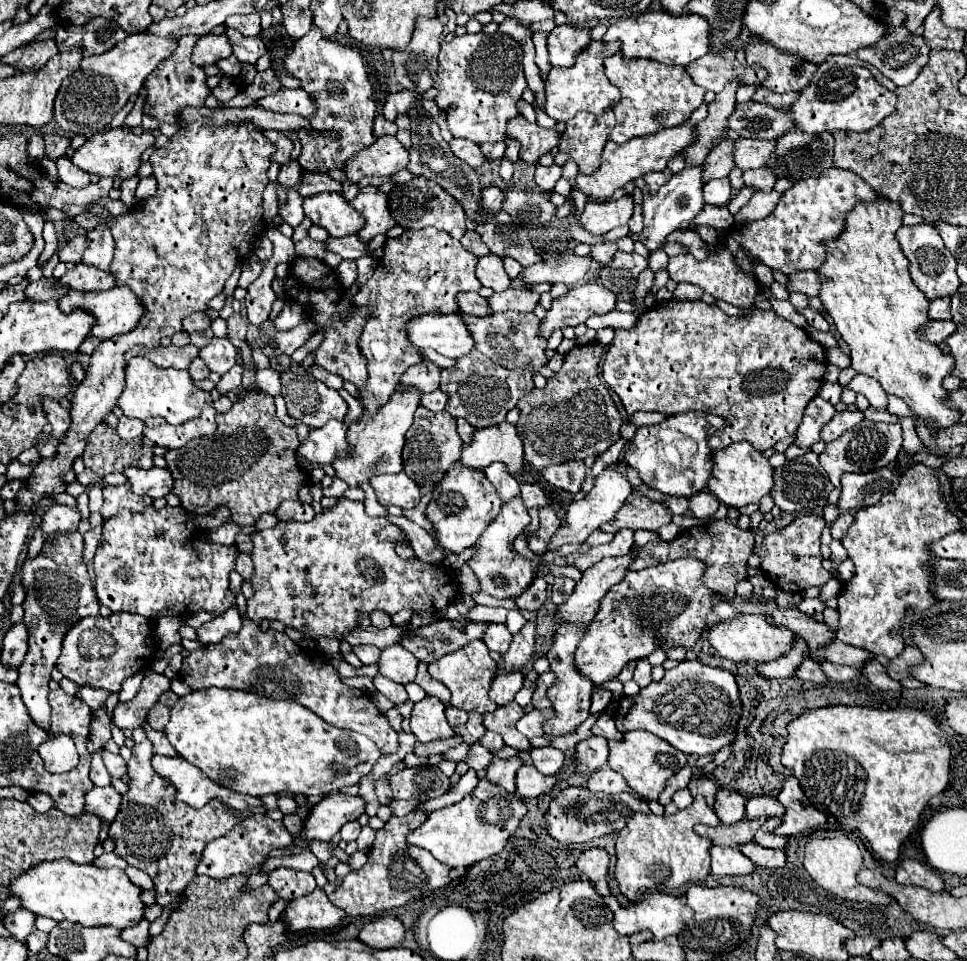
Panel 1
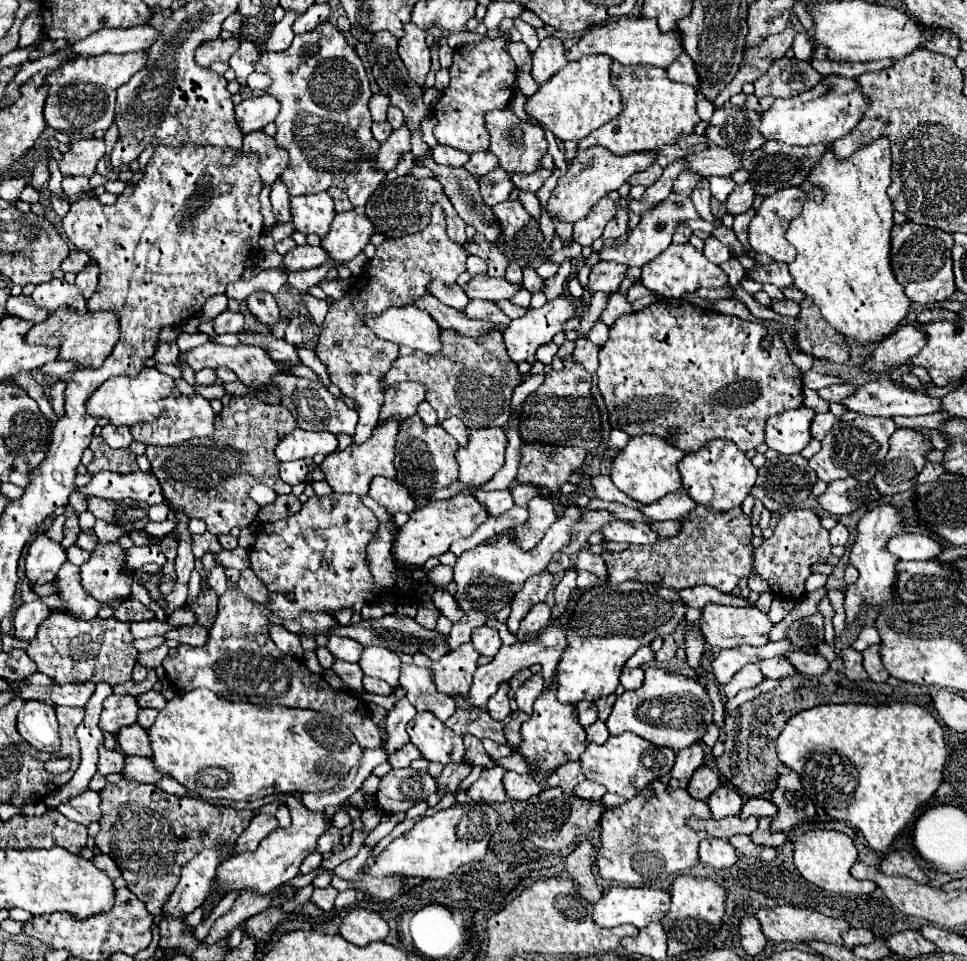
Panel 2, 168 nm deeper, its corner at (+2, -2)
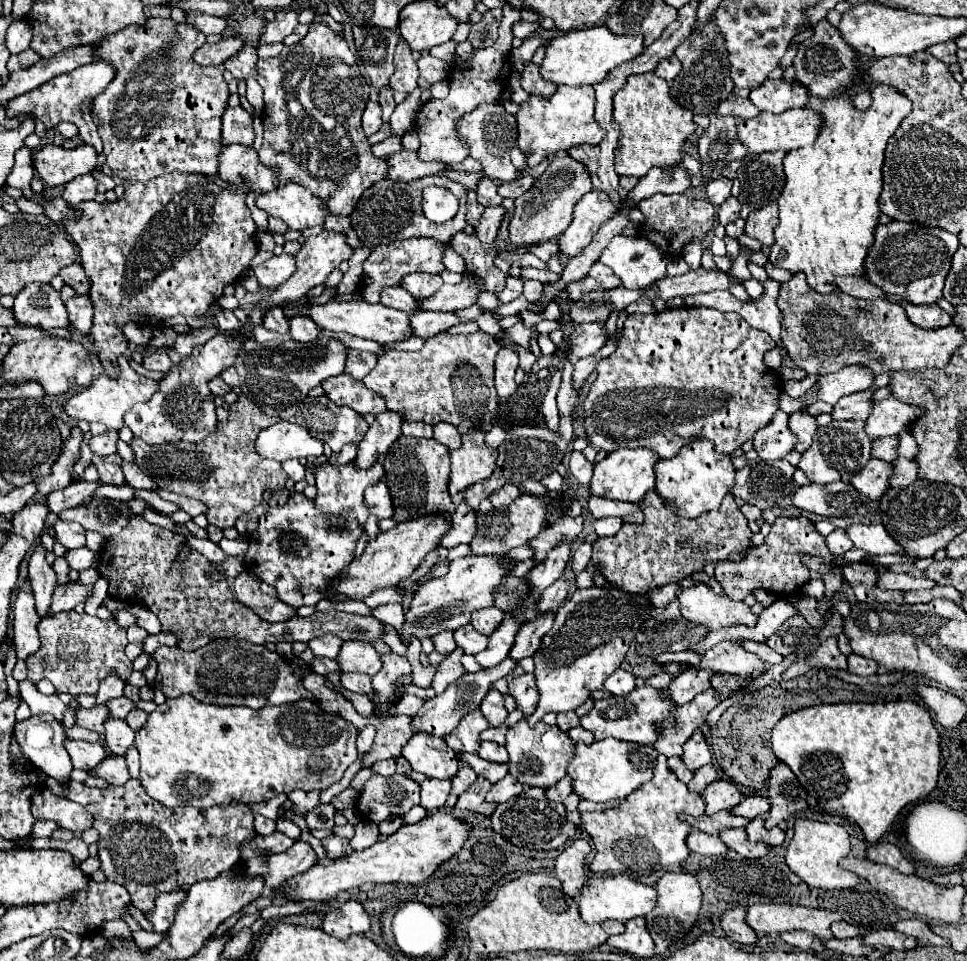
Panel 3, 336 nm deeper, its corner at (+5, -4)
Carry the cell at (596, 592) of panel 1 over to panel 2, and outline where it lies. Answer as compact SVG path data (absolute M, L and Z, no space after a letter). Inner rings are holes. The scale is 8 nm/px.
M550 620L548 622L552 628L548 630L542 630L538 640L534 642L524 642L524 644L512 644L512 646L502 646L500 652L494 656L494 660L486 666L478 666L478 670L474 672L474 682L470 686L470 692L468 696L464 696L464 700L470 704L470 706L476 706L476 708L486 708L486 702L490 700L490 696L498 690L498 686L506 680L510 680L518 670L522 668L530 668L532 664L542 664L542 676L544 676L544 692L552 686L552 674L556 670L556 664L560 660L560 652L564 650L564 644L566 644L566 626L558 626L556 620Z

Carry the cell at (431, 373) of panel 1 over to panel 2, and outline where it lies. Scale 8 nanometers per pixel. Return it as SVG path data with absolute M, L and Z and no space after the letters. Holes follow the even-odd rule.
M404 382L404 384L398 384L396 388L390 388L384 396L378 424L392 418L398 418L400 422L408 420L412 414L416 414L416 406L424 402L424 396L426 396L424 386L416 382Z

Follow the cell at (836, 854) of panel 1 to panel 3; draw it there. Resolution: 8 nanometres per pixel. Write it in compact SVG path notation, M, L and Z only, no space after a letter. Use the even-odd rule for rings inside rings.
M797 820L795 836L787 846L785 862L787 866L809 886L825 888L825 890L845 890L855 888L859 884L859 876L853 872L845 872L839 868L841 858L849 856L849 834L843 826L833 822L815 822L815 820Z

